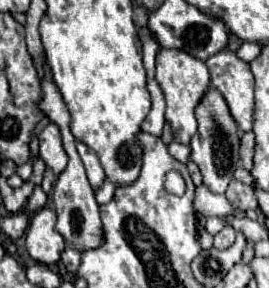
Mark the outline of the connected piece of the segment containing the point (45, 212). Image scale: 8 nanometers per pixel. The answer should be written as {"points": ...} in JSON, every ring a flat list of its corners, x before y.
{"points":[[42,208,32,216,30,230,26,232,26,250,28,254,50,266,60,260,60,254,64,250,66,242,60,238,60,232,56,230,56,212,50,208]]}

